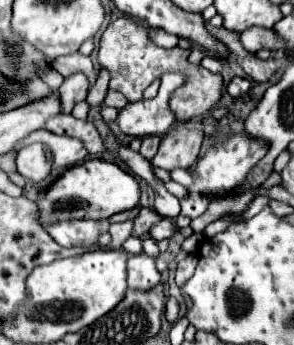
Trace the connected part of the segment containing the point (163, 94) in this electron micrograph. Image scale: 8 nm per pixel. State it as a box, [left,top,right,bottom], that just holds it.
[118,72,186,138]

